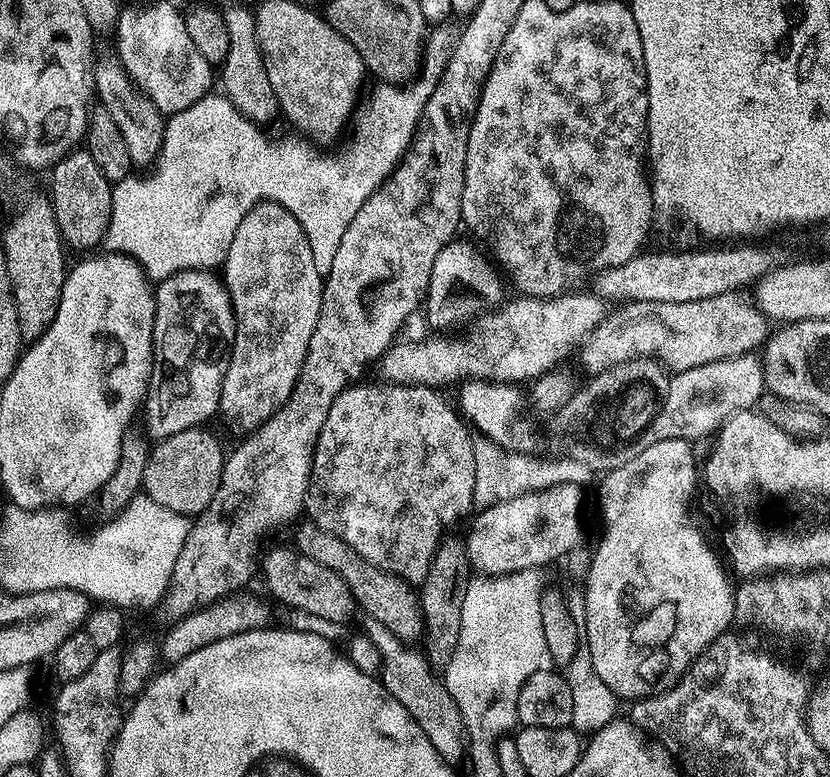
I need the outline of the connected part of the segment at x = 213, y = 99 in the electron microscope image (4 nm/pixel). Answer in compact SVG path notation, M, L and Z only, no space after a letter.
M433 81L414 83L407 86L377 83L377 88L359 101L350 128L352 137L337 152L323 152L323 147L300 134L267 136L261 125L242 115L224 94L203 96L194 102L194 106L186 106L186 110L167 117L162 150L156 157L156 163L145 171L148 172L145 176L133 174L115 181L110 226L102 241L103 247L108 247L105 249L109 253L119 254L139 264L152 282L186 270L216 270L228 256L230 242L234 242L238 226L242 226L251 212L267 202L285 208L300 223L310 242L310 254L314 254L314 266L318 266L322 274L327 274L334 262L334 253L342 242L342 234L346 234L346 228L354 222L358 210L362 210L384 187L412 147L424 104L434 87Z

